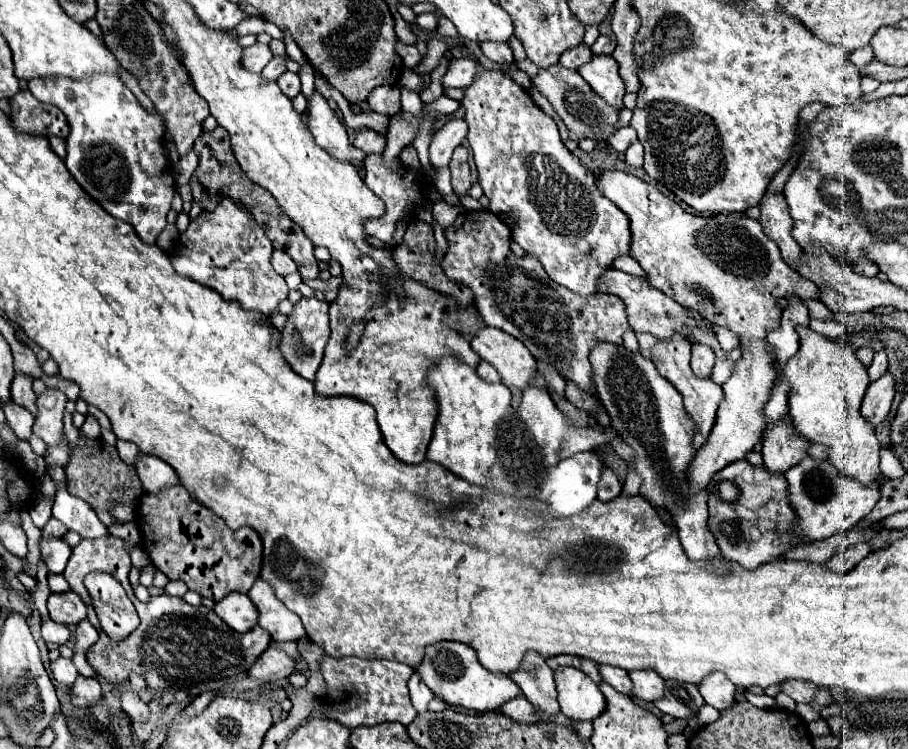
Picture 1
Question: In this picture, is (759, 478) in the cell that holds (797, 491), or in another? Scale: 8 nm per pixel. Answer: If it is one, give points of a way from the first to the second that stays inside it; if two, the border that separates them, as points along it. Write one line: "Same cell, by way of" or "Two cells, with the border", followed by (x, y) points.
Two cells, with the border (783, 473), (788, 482), (787, 496), (793, 509), (793, 516), (795, 516), (795, 523), (791, 528), (791, 532), (802, 541)

